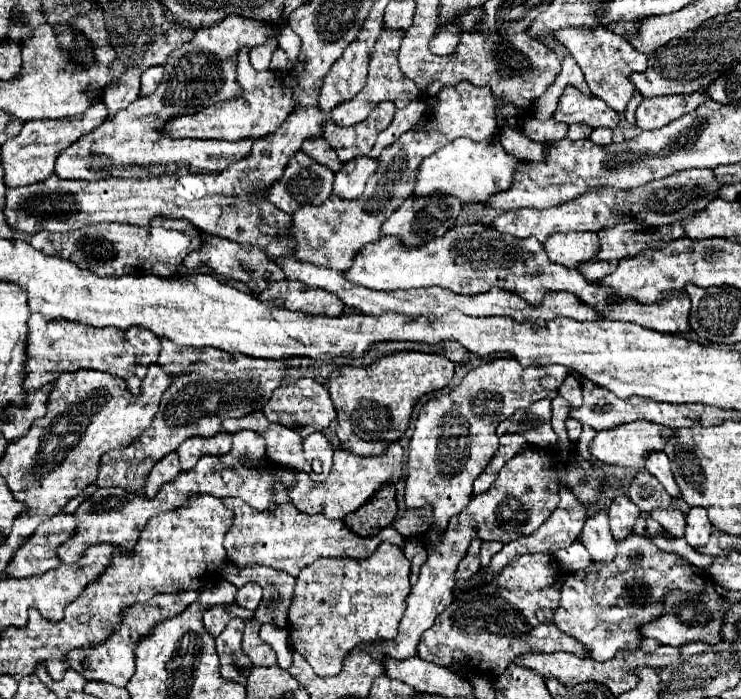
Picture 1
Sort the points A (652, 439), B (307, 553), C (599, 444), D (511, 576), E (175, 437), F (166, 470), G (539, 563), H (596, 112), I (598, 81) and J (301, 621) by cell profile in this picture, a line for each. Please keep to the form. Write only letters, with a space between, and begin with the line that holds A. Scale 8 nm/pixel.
A C
B
D G
E
F
H
I
J

